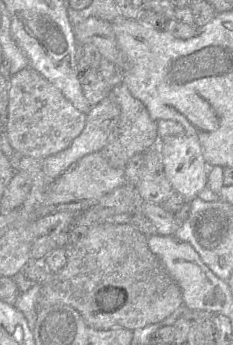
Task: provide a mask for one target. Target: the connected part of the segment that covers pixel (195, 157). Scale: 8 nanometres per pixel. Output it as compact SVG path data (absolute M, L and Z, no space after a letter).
M187 134L167 136L159 139L156 148L173 190L181 193L188 202L197 198L207 187L210 168L199 140Z

